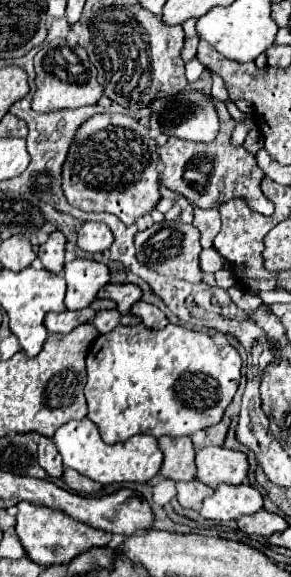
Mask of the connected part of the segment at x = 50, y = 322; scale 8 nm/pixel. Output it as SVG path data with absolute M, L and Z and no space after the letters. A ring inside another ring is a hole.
M94 300L88 308L84 310L76 310L76 312L48 312L46 318L44 318L44 326L48 332L54 332L54 334L68 334L72 332L76 326L80 324L86 324L86 322L92 322L92 318L96 316L96 312L100 310L106 310L106 308L114 308L116 302L112 300Z

